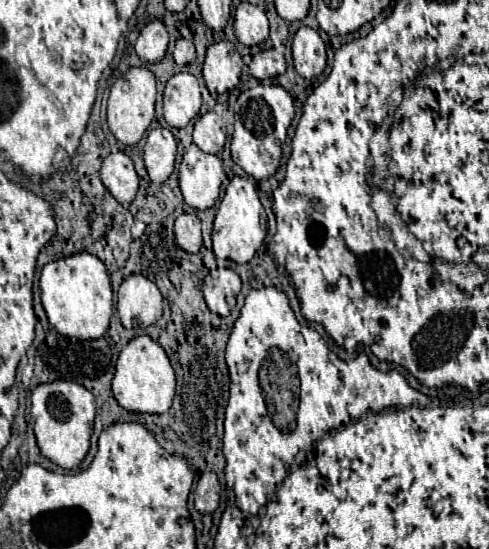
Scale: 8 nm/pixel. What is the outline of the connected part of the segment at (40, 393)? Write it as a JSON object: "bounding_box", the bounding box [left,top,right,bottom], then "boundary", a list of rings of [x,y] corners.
{"bounding_box":[31,380,95,470],"boundary":[[[57,380],[51,384],[39,384],[31,392],[31,402],[33,402],[31,416],[35,422],[33,430],[41,454],[65,470],[77,468],[87,456],[91,444],[93,418],[95,418],[93,394],[81,384]]]}

